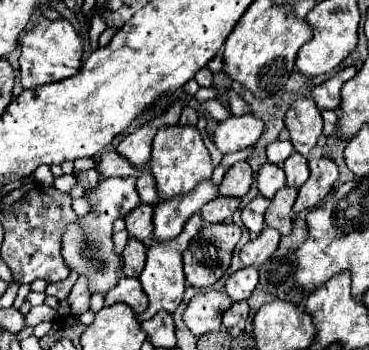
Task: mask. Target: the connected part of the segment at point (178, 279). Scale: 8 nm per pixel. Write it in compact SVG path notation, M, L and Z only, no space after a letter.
M196 212L184 226L184 230L176 236L176 240L166 240L166 242L156 242L156 240L150 240L150 246L148 246L148 258L146 258L146 266L140 274L140 284L144 288L144 292L148 294L148 310L144 314L138 316L138 320L150 320L156 312L160 310L168 310L168 312L174 312L182 298L184 298L184 288L186 288L186 278L184 278L184 272L182 272L182 252L188 248L190 240L200 232L202 228L202 214Z

